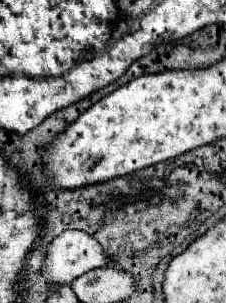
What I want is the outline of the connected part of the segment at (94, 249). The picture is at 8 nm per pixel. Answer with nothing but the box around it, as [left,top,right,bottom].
[43,230,111,284]

